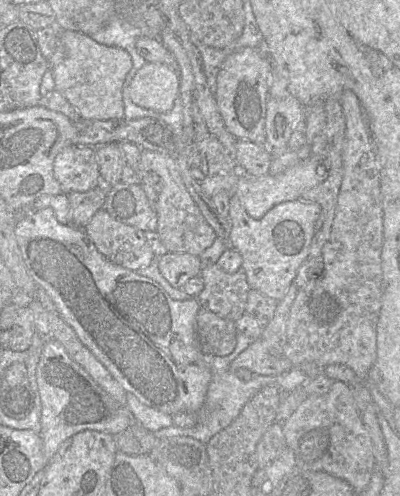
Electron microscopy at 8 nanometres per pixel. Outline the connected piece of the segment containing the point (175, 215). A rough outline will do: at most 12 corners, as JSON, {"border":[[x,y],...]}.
{"border":[[142,150],[163,188],[154,210],[168,252],[199,256],[218,237],[193,201],[175,156]]}

